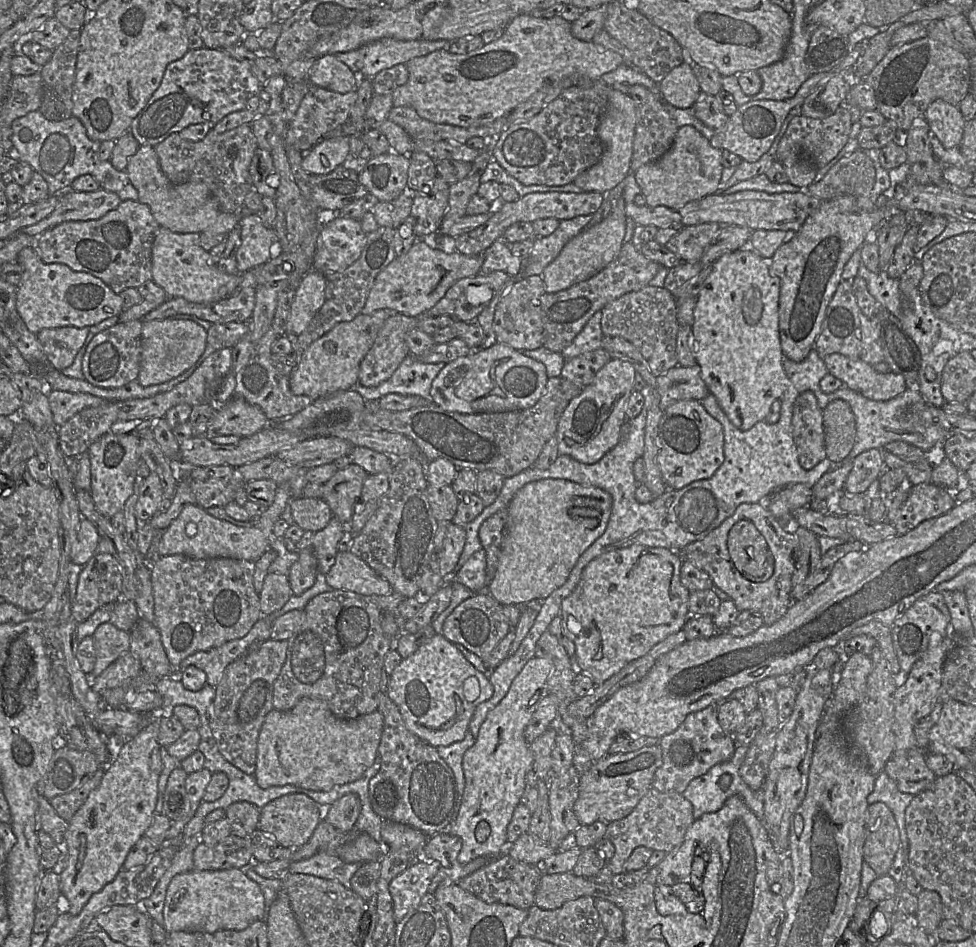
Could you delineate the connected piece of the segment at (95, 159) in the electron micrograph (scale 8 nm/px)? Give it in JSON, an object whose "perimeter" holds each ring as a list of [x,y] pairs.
{"perimeter":[[[37,110],[12,123],[13,152],[7,153],[17,161],[28,163],[48,184],[49,196],[72,191],[72,182],[82,175],[91,175],[100,189],[116,193],[121,201],[138,200],[138,191],[125,170],[116,170],[110,160],[99,158],[100,141],[91,139],[83,123],[75,116],[61,121],[50,121]]]}

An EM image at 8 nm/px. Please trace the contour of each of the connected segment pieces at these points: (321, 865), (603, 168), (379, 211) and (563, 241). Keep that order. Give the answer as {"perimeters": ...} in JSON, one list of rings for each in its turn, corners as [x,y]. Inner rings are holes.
{"perimeters":[[[[319,852],[314,856],[290,865],[293,874],[309,874],[317,877],[337,880],[346,888],[351,887],[351,878],[362,864],[343,862],[338,856]]],[[[610,89],[608,106],[602,114],[597,127],[597,135],[603,145],[603,154],[594,166],[580,173],[573,184],[584,192],[607,193],[620,184],[630,172],[633,143],[636,128],[636,111],[633,99],[629,94]]],[[[404,192],[392,201],[376,201],[369,195],[366,199],[369,202],[369,210],[374,214],[379,227],[398,228],[409,218],[413,198]]],[[[584,215],[584,216],[577,216],[572,219],[568,220],[562,220],[560,221],[560,224],[558,228],[549,236],[546,237],[535,237],[533,239],[533,248],[529,252],[529,254],[523,259],[522,262],[522,269],[517,277],[511,277],[519,279],[519,281],[525,277],[532,276],[532,275],[542,275],[544,269],[549,265],[561,252],[561,250],[564,248],[564,246],[575,236],[580,234],[583,230],[585,230],[587,224],[592,220],[593,215]]]]}

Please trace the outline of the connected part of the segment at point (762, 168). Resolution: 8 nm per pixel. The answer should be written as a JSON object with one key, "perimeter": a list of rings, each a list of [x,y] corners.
{"perimeter":[[[801,107],[792,108],[786,116],[785,120],[783,121],[780,131],[775,137],[769,150],[766,153],[764,153],[756,162],[750,163],[742,160],[741,163],[736,167],[736,170],[734,174],[731,176],[731,178],[726,183],[719,184],[718,189],[722,191],[727,188],[730,188],[731,186],[741,181],[751,179],[761,174],[765,175],[765,172],[775,160],[775,155],[780,144],[780,140],[786,132],[790,121],[794,118],[794,115],[796,116],[799,114],[801,114]]]}

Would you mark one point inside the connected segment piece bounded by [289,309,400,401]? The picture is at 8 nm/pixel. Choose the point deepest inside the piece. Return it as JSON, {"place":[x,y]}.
{"place":[330,364]}

